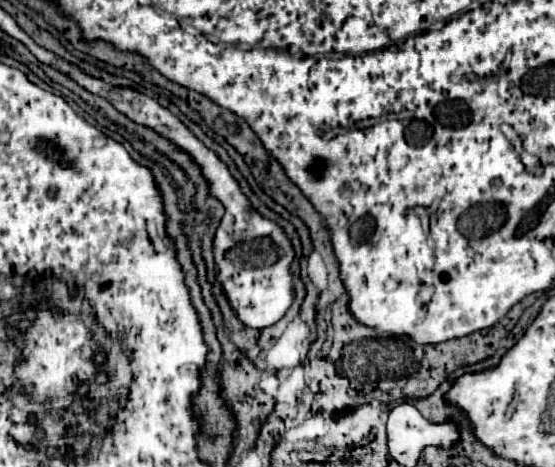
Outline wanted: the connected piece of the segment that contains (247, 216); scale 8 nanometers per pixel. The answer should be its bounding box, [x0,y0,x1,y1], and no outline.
[64,71,294,329]

